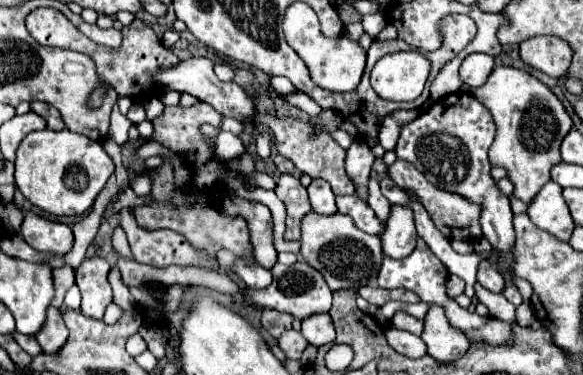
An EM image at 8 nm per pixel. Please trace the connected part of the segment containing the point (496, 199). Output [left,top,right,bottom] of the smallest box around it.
[394,91,522,307]

